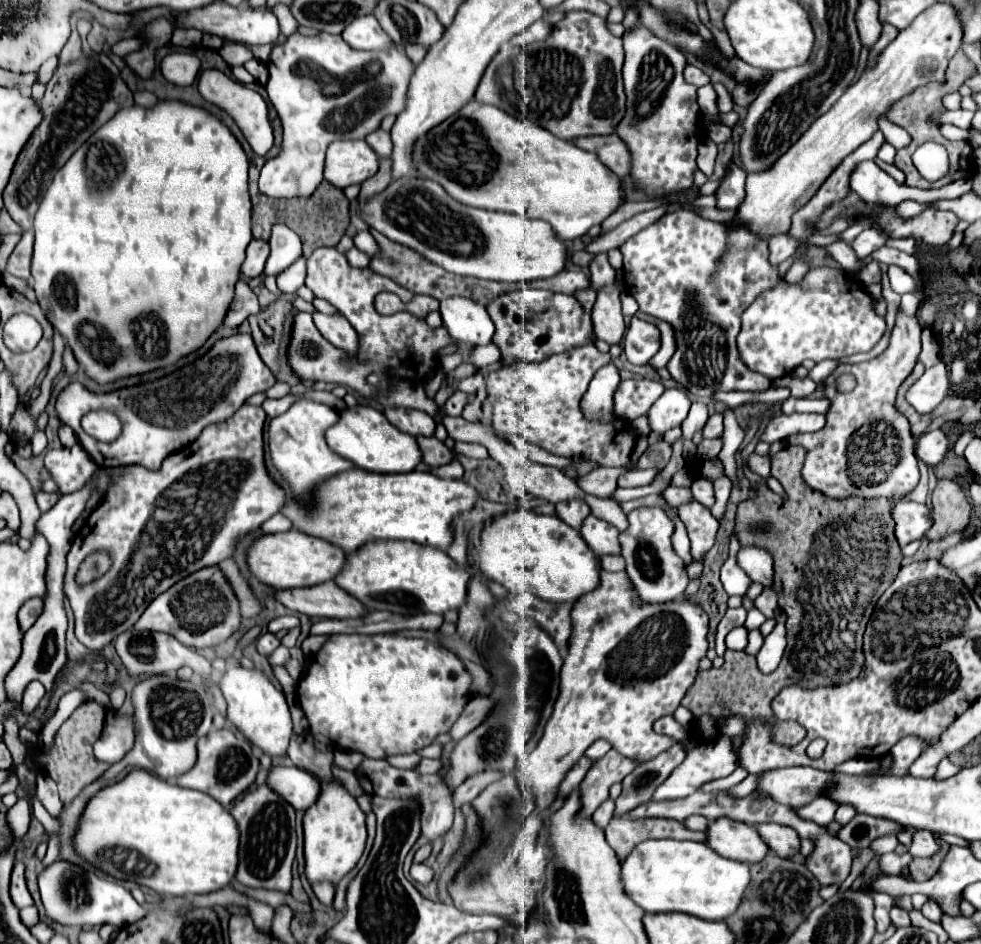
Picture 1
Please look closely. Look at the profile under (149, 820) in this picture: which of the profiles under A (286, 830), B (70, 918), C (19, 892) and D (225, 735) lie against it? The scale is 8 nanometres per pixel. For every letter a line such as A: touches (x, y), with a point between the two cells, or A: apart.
A: touches (238, 840)
B: touches (109, 877)
C: apart
D: touches (203, 793)

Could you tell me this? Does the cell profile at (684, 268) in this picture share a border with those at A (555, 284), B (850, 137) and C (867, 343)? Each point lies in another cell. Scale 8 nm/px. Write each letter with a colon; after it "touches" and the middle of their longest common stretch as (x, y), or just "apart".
A: apart
B: touches (748, 230)
C: touches (739, 332)

